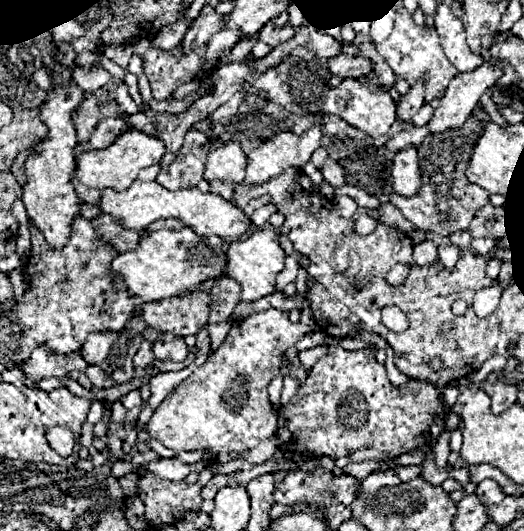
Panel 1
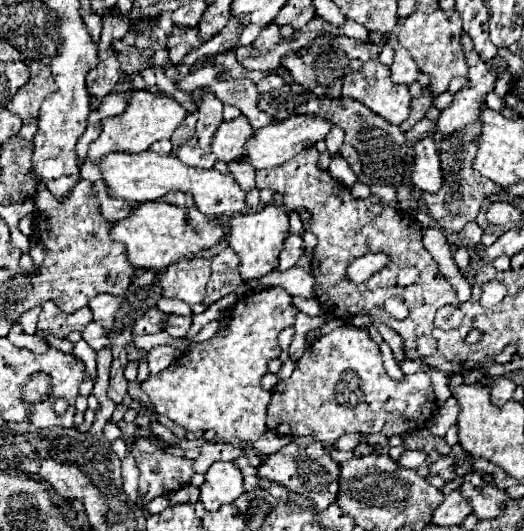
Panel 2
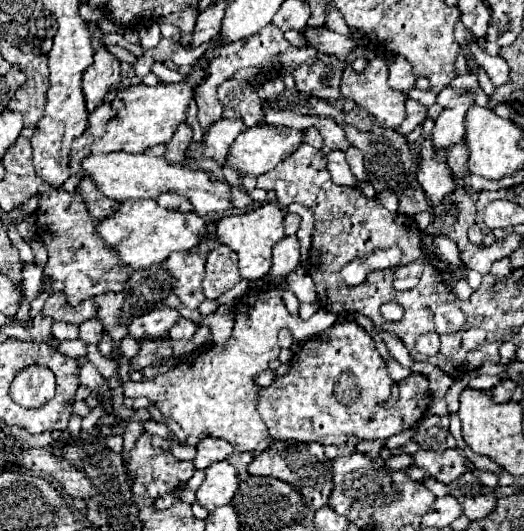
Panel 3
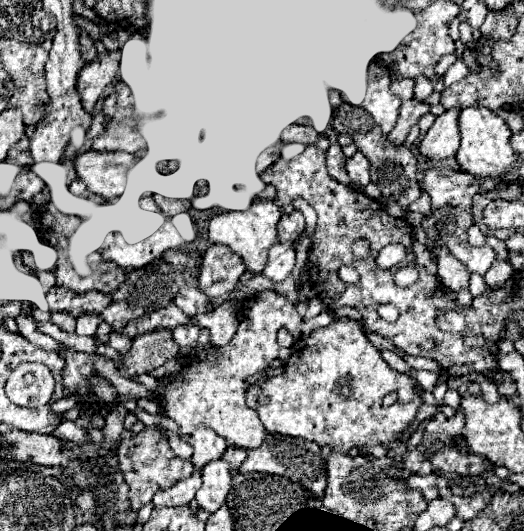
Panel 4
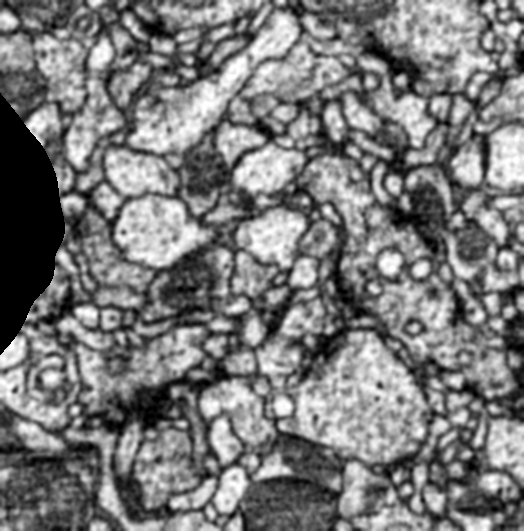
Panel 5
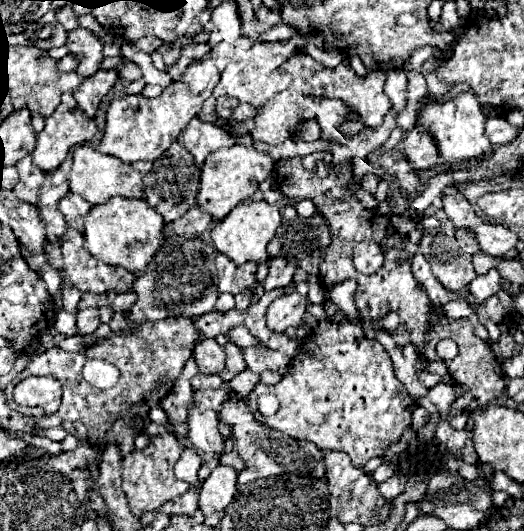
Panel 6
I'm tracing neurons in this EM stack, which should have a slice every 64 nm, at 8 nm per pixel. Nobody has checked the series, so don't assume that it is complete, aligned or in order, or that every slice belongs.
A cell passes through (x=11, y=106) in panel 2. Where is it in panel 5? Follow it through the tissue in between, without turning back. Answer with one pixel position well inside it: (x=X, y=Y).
(x=63, y=63)

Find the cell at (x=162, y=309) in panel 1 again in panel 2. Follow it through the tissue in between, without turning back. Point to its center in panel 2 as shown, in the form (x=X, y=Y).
(x=177, y=282)

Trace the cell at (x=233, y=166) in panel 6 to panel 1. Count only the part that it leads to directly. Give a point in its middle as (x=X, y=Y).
(x=270, y=160)

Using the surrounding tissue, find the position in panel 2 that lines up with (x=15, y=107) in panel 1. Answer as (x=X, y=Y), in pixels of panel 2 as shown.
(x=35, y=68)

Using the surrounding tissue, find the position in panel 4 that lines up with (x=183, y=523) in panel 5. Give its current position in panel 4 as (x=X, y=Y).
(x=166, y=519)

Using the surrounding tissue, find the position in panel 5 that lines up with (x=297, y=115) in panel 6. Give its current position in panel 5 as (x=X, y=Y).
(x=325, y=117)

